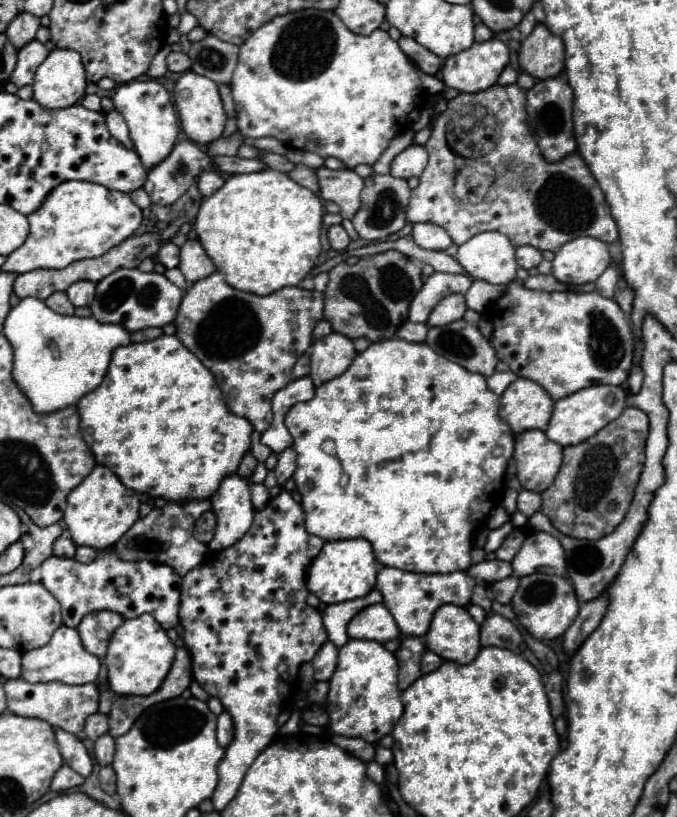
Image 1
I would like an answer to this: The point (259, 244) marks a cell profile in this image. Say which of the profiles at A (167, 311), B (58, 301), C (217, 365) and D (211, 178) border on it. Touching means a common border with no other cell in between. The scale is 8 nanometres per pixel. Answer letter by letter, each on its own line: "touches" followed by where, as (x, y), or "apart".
A: apart
B: apart
C: touches (248, 291)
D: touches (217, 190)

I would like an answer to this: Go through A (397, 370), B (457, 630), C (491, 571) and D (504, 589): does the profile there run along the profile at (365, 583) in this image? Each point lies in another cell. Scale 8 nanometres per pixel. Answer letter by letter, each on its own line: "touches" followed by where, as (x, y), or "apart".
A: touches (357, 538)
B: apart
C: apart
D: apart

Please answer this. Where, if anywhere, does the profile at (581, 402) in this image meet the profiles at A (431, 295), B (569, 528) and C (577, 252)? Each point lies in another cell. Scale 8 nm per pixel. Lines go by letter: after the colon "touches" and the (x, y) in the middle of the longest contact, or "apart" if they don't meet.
A: apart
B: touches (598, 431)
C: apart

